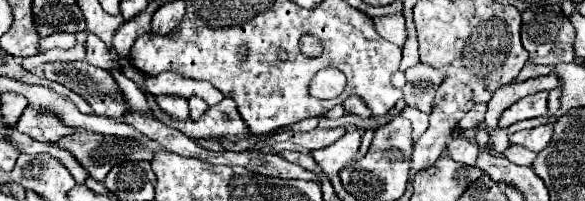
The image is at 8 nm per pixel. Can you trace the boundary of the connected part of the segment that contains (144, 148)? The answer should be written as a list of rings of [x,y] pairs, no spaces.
[[[80,131],[74,135],[68,135],[66,139],[60,139],[56,143],[62,149],[68,149],[78,161],[80,165],[90,173],[90,177],[94,177],[96,181],[102,181],[108,171],[124,161],[152,161],[154,159],[154,151],[164,149],[158,141],[146,141],[142,143],[142,139],[118,139],[118,137],[106,137],[106,135],[98,135],[98,133],[90,133],[90,131]]]

